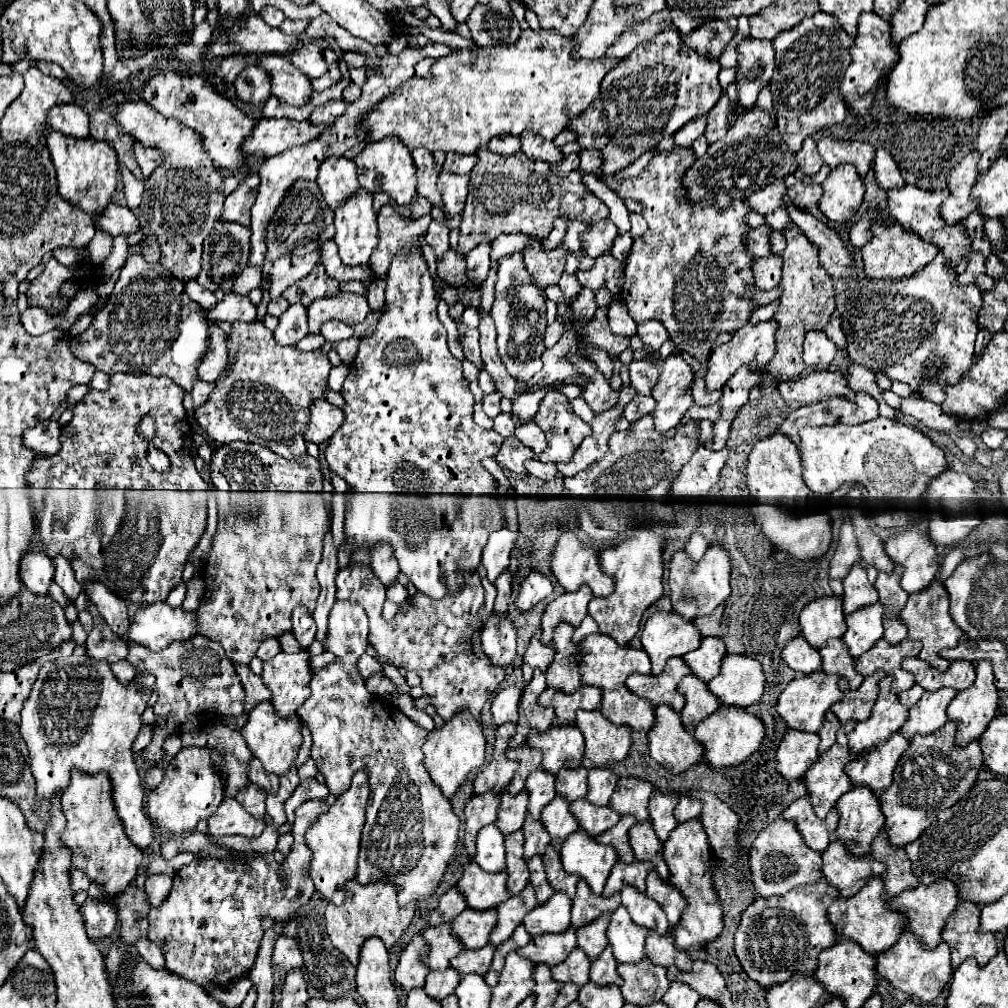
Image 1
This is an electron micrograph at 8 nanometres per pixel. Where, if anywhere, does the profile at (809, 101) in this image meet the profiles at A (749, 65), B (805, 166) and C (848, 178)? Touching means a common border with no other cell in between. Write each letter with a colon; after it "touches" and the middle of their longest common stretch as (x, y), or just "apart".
A: touches (774, 62)
B: touches (803, 143)
C: apart

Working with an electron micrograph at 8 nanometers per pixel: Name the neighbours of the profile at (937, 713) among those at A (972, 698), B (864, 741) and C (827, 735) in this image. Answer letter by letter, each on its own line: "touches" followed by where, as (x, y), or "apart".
A: touches (947, 707)
B: touches (905, 721)
C: apart

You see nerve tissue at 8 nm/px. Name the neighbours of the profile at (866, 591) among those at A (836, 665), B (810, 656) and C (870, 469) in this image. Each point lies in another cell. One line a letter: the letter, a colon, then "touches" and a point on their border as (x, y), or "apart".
A: apart
B: apart
C: apart

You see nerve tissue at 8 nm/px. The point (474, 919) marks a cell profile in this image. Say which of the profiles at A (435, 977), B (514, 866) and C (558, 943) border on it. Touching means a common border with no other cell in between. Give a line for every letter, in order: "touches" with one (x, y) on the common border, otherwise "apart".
A: apart
B: apart
C: apart

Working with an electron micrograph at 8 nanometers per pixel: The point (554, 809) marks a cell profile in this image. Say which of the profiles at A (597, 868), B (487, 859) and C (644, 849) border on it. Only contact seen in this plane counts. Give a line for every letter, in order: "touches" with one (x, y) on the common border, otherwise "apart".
A: touches (566, 838)
B: apart
C: apart

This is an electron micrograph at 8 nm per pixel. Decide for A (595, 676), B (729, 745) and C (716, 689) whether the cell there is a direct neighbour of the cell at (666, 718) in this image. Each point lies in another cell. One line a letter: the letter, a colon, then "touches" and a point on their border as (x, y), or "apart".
A: touches (654, 719)
B: touches (699, 744)
C: apart

